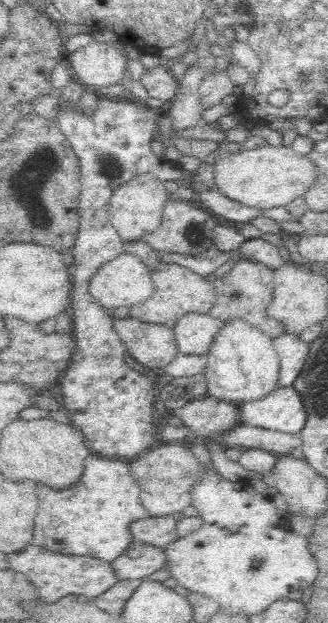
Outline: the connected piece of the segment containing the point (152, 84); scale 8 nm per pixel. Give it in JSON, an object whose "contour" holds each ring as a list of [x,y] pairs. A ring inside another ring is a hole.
{"contour":[[[162,60],[161,64],[153,69],[145,69],[140,83],[149,96],[158,98],[166,106],[178,92],[178,80],[172,76],[169,69],[170,62]]]}

